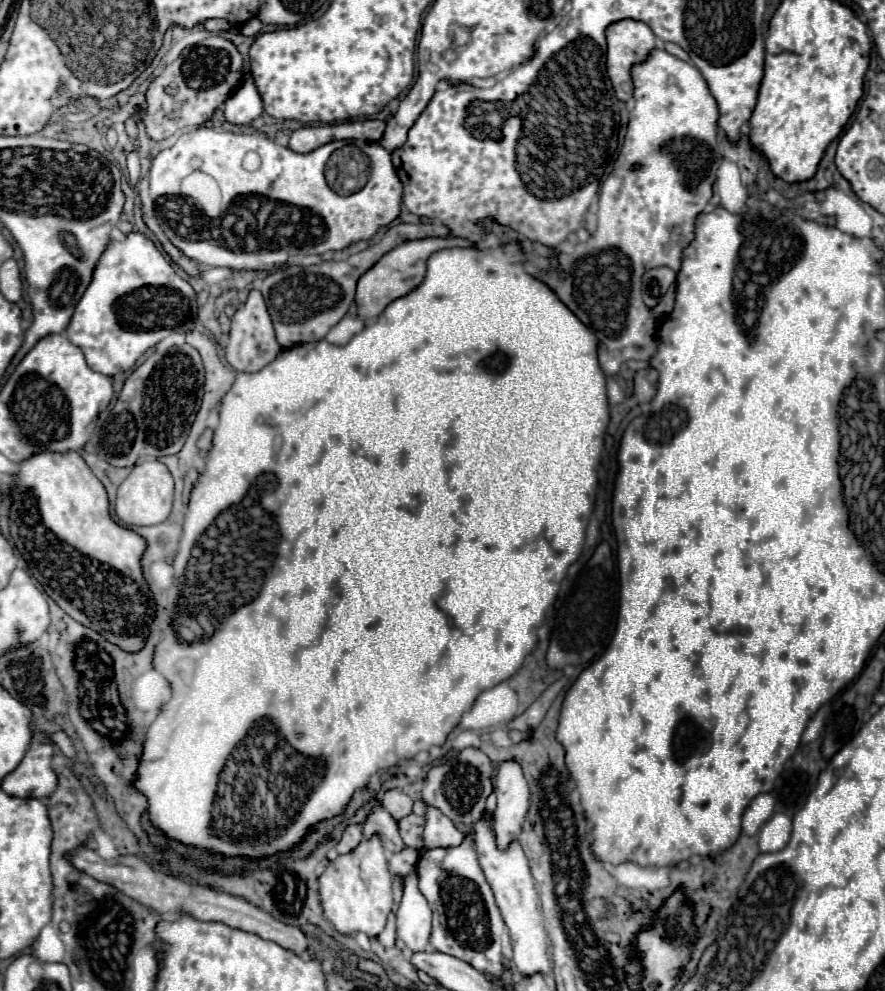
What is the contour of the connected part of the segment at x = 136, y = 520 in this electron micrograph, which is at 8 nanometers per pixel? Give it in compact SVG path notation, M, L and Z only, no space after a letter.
M158 459L136 463L132 473L118 487L116 515L130 527L156 525L156 523L166 521L166 517L170 515L172 497L174 497L174 481L172 481L172 475L164 463L160 463Z

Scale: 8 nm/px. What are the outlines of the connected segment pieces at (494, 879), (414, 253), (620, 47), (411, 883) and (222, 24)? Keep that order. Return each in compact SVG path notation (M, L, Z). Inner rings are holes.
M482 813L482 819L472 823L474 829L474 843L476 843L476 853L480 867L484 871L484 877L488 885L494 891L496 903L502 911L502 917L508 925L510 939L512 939L512 951L514 951L514 967L522 975L534 975L534 973L544 973L550 975L552 965L550 965L550 943L548 935L542 925L542 915L540 915L540 903L536 895L536 887L532 881L532 873L528 867L528 859L520 847L520 843L514 839L514 843L508 843L506 849L500 849L496 845L496 835L492 829L494 815Z
M420 239L420 241L410 241L410 243L402 243L398 247L394 247L394 251L388 251L386 255L382 255L382 259L378 263L374 263L374 267L370 267L356 283L356 313L358 317L370 325L388 303L392 303L394 299L410 293L414 287L418 287L424 279L424 271L426 271L426 261L432 253L436 253L438 249L446 249L446 247L468 247L472 243L468 243L466 239Z
M620 19L618 23L610 23L610 27L606 29L606 43L608 43L608 51L606 51L606 71L610 75L614 93L620 101L628 101L632 97L632 77L630 77L630 67L634 63L640 63L646 59L646 55L656 47L654 45L654 33L652 29L636 19Z
M410 873L404 877L404 895L396 911L398 937L410 951L424 951L428 947L430 921L432 911L418 889L418 877Z
M206 19L206 23L202 23L204 29L212 31L212 33L220 33L220 31L228 31L232 25L228 19Z

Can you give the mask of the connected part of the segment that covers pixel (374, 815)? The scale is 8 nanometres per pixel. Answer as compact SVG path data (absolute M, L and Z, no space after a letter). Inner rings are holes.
M376 805L370 809L370 813L366 815L366 821L362 823L362 835L368 839L372 837L374 833L380 833L382 837L382 843L388 851L400 851L404 849L404 843L398 835L398 825L396 825L396 819L382 807L382 805Z

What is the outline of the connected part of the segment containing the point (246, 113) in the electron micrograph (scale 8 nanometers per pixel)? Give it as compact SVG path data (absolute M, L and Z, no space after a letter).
M244 75L240 87L226 99L226 121L236 125L252 123L256 117L262 115L262 111L262 99L258 95L258 89L254 87L252 75Z

